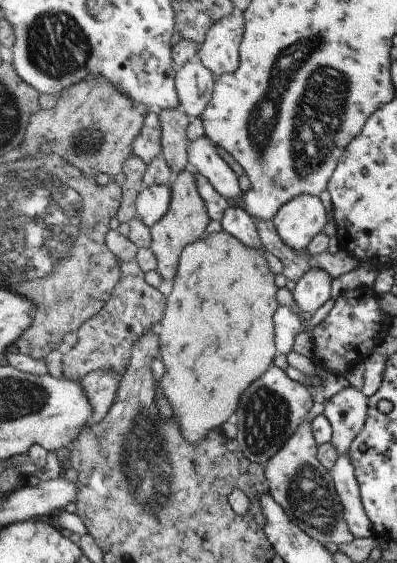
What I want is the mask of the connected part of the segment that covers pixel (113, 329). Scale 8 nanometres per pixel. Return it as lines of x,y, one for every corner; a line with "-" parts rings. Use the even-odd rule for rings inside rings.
116,228
106,235
106,245
119,260
120,281
103,308
78,330
78,341
62,356
63,377
80,382
96,370
126,371
133,356
134,344
145,331
159,328
164,318
167,297
144,279
145,271
137,260
138,247

